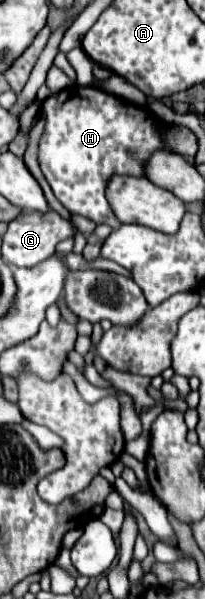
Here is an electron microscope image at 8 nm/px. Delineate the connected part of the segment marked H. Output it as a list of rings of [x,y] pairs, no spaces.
[[[69,86],[49,96],[41,110],[47,126],[39,144],[39,164],[57,200],[69,212],[91,218],[95,224],[119,228],[119,220],[105,200],[105,184],[111,174],[145,176],[143,166],[151,152],[169,148],[159,138],[161,124],[157,126],[147,110],[143,114],[141,106],[129,104],[127,110],[127,102],[93,86]]]

